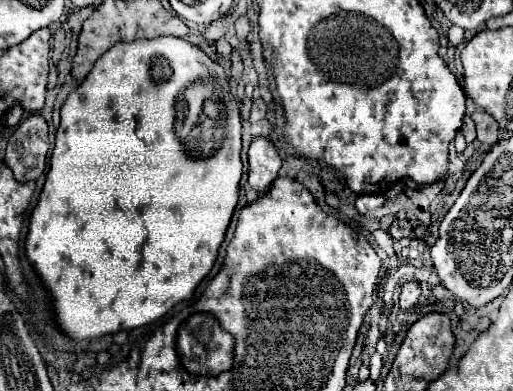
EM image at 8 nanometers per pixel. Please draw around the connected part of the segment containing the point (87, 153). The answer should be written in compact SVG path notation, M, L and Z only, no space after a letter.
M155 37L155 39L149 39L149 41L131 41L131 43L115 43L115 47L111 47L107 53L103 53L97 63L93 65L93 69L89 71L89 75L83 79L83 83L79 83L79 87L69 93L69 97L65 99L63 107L61 107L61 125L57 129L57 135L55 135L55 149L53 149L53 155L51 155L51 167L49 167L49 173L47 173L47 181L45 181L45 191L41 191L39 195L39 203L35 207L35 211L31 213L31 219L29 219L29 235L27 235L27 241L25 241L25 251L27 251L27 259L31 261L31 265L37 269L37 273L41 275L43 283L47 285L47 289L51 291L53 295L53 305L55 305L55 313L57 313L57 323L59 327L71 337L71 339L93 339L93 337L103 337L103 335L111 335L111 333L117 333L117 331L131 331L135 327L143 327L143 325L149 325L157 319L161 319L167 311L171 311L177 303L189 299L195 291L195 287L205 279L205 275L211 271L215 259L217 259L217 251L219 251L219 245L223 243L225 239L225 233L227 233L227 227L231 223L231 217L233 217L233 211L237 207L237 201L239 201L239 181L241 181L241 115L239 115L239 107L237 107L237 113L229 111L229 123L227 123L227 103L223 103L223 95L227 93L217 93L221 99L217 105L223 105L223 117L217 117L217 121L213 123L213 127L205 127L203 123L199 123L199 119L189 119L189 109L183 105L183 103L176 103L177 95L187 89L191 83L209 83L209 81L219 81L221 77L217 75L219 65L207 57L197 45L191 45L187 43L185 39L181 37Z

